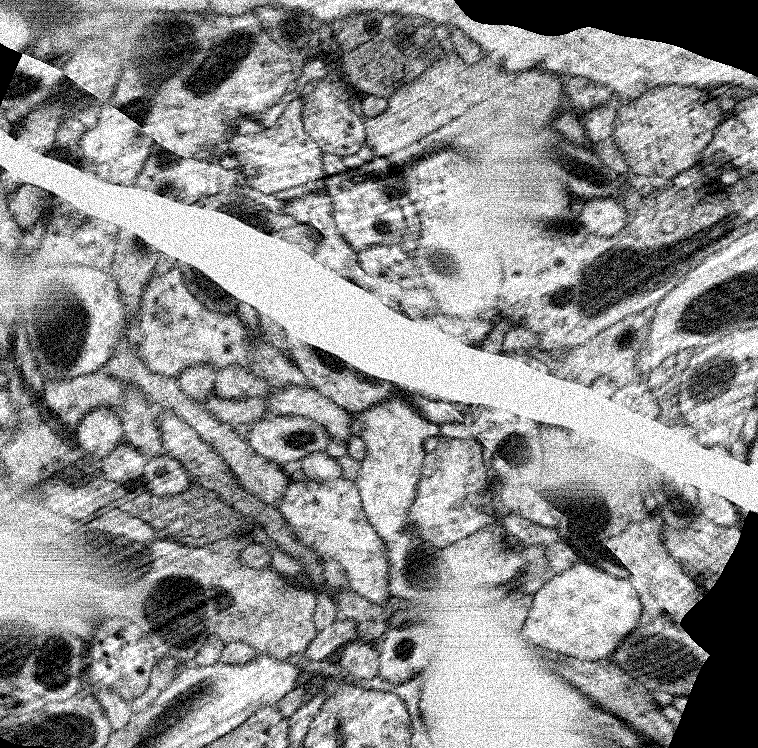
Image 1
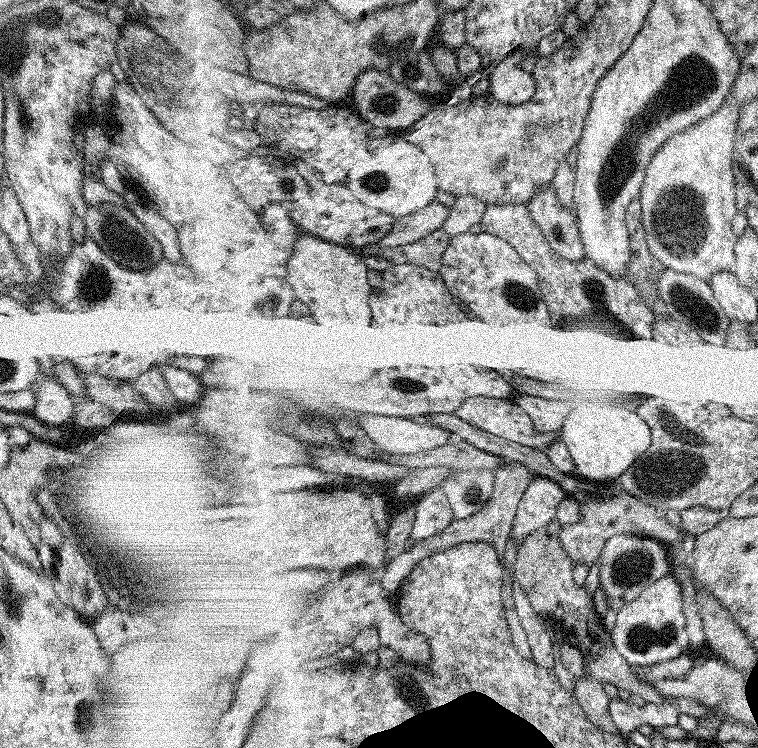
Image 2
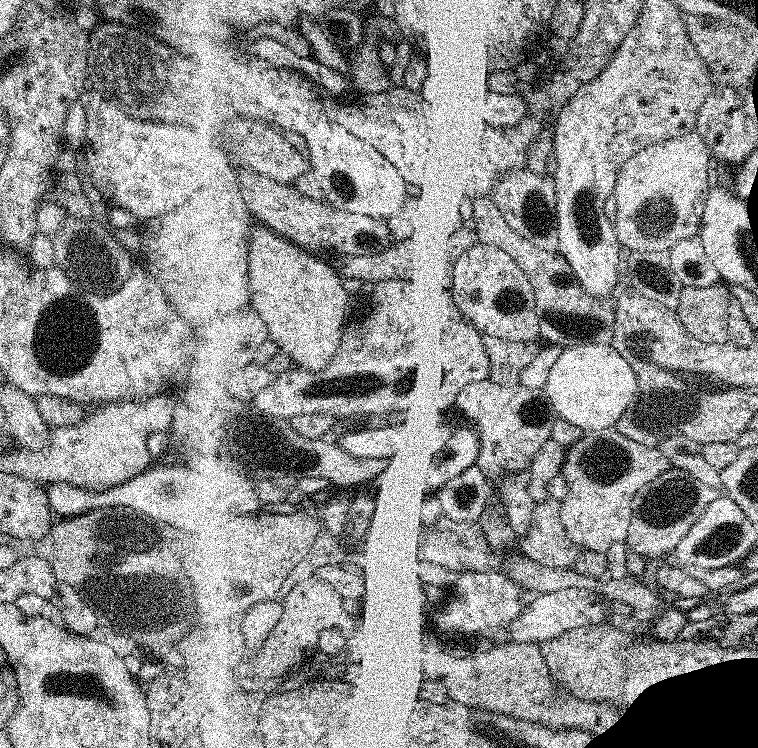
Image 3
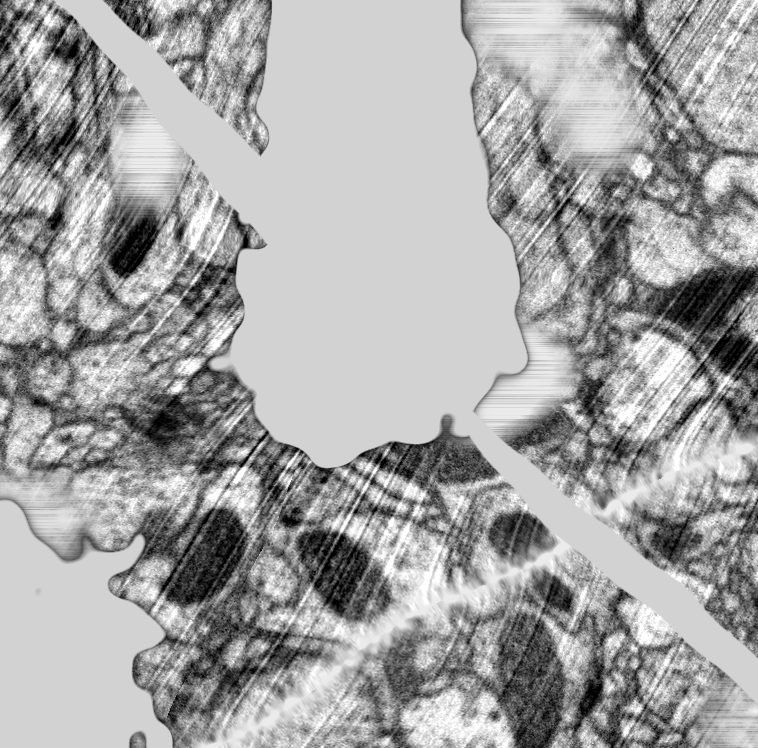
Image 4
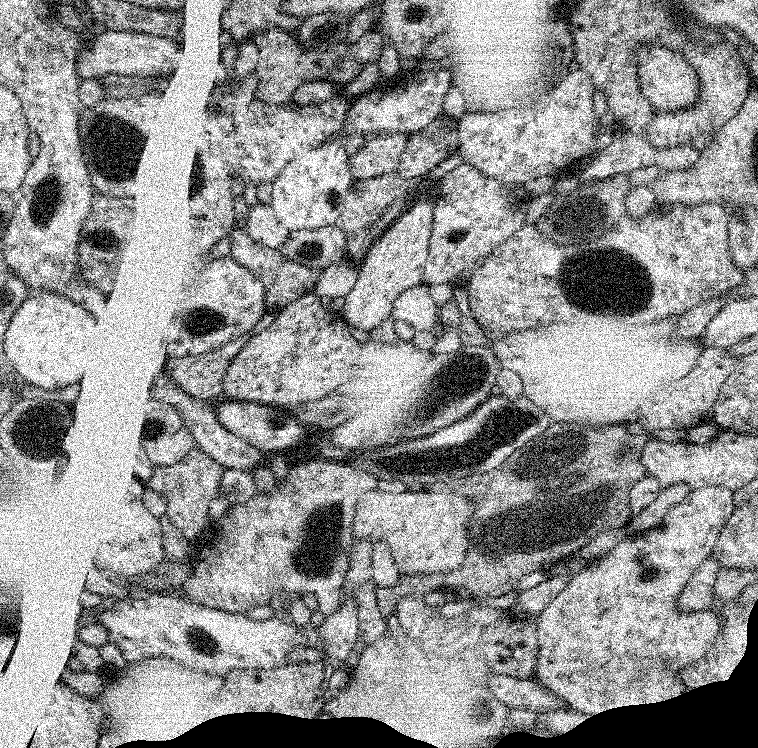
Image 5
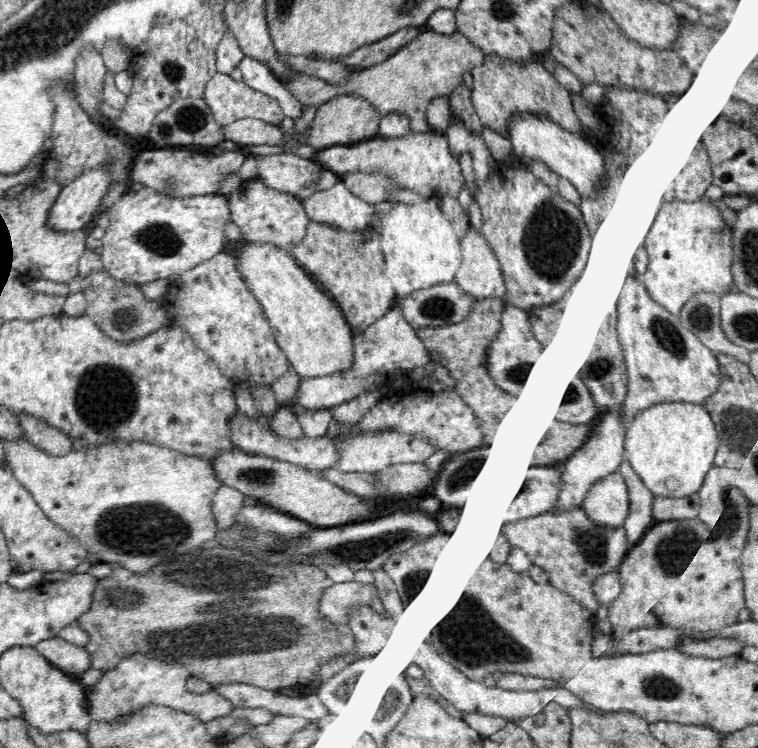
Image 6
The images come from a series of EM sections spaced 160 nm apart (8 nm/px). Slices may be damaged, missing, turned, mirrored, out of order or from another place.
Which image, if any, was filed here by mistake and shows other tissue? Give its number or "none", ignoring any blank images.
4

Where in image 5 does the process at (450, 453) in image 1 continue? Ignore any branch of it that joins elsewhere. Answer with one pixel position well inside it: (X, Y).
(297, 359)

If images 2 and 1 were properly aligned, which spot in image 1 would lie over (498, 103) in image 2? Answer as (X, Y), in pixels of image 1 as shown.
(596, 234)

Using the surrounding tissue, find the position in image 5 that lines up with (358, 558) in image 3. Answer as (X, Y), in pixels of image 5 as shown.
(308, 555)

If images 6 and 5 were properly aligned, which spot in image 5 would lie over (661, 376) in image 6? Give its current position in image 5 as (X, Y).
(48, 261)

